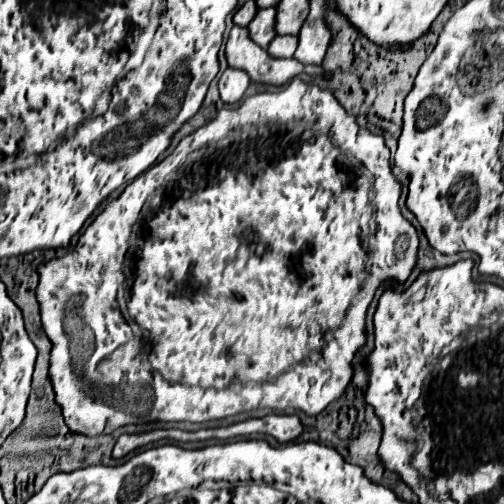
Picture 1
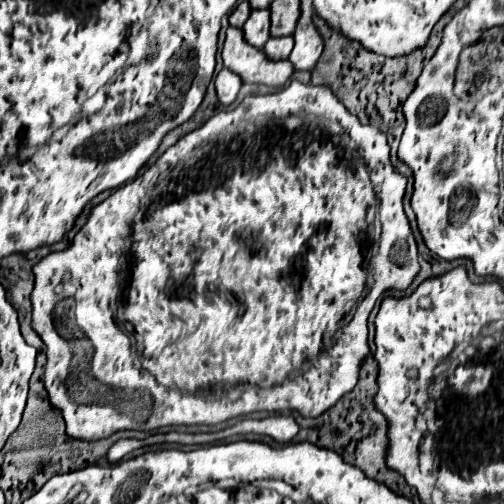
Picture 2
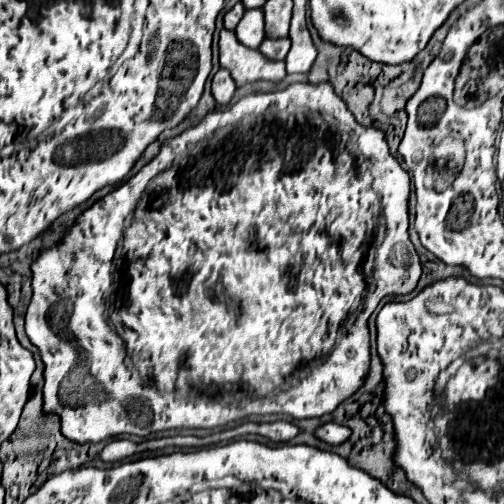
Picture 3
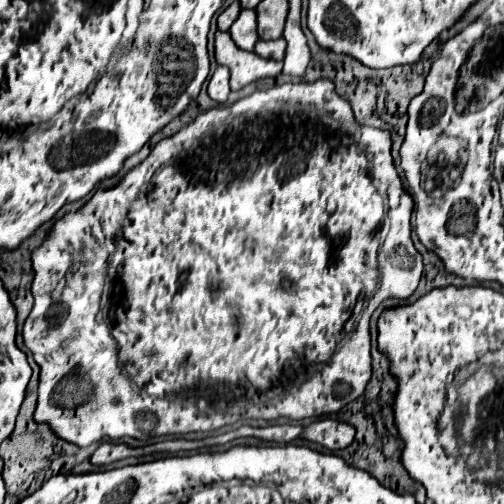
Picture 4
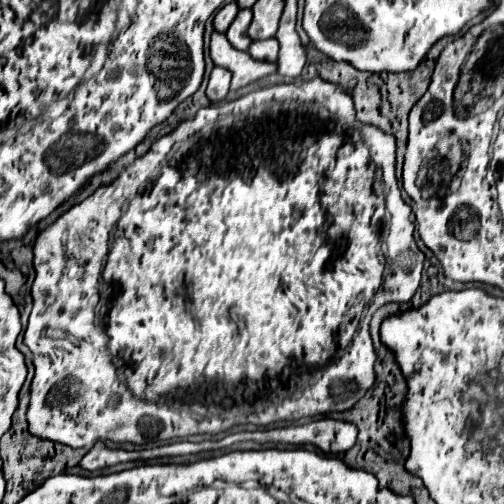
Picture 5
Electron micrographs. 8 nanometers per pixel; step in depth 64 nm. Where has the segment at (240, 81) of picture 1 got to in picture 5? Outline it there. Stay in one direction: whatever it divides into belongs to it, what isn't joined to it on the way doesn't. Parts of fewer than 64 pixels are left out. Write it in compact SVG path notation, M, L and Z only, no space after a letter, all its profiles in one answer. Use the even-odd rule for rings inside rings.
M216 66L210 74L210 82L208 82L208 88L206 88L206 96L212 100L212 102L222 102L228 94L228 86L230 86L230 72Z

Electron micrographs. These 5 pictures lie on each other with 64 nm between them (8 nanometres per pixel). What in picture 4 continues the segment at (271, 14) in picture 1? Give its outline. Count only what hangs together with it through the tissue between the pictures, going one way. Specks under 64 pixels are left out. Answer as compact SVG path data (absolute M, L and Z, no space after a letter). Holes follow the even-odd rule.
M242 10L238 20L232 24L230 28L230 34L232 34L232 40L244 48L244 50L254 50L256 42L260 40L258 38L258 30L256 30L256 22L258 22L258 16L254 10Z

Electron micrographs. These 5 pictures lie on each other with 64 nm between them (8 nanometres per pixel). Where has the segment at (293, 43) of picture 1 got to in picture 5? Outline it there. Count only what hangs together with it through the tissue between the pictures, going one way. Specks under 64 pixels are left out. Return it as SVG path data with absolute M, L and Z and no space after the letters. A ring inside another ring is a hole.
M276 38L254 42L248 48L248 54L252 54L252 58L256 58L256 60L268 60L268 62L276 62L278 60L278 52L280 52L280 44L278 44Z

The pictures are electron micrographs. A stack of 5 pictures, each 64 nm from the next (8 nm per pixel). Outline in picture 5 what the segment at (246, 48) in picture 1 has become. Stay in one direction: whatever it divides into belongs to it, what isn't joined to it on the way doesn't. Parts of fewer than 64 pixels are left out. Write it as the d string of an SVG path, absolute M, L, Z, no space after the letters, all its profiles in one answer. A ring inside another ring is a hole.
M214 32L210 40L210 56L216 66L222 66L232 72L232 86L230 90L244 88L250 82L256 82L268 74L274 74L278 68L274 62L260 62L254 60L248 52L236 50L226 34Z

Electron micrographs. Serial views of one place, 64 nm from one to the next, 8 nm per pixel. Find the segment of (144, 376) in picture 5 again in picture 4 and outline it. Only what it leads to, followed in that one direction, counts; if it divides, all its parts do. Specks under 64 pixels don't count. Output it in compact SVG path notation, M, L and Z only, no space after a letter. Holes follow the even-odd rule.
M330 80L282 84L270 90L254 92L252 96L246 96L234 102L232 106L212 108L200 114L192 124L182 128L178 134L160 140L156 148L150 152L150 156L140 166L130 170L114 188L98 190L84 208L60 218L54 224L48 238L44 240L44 244L32 252L32 268L36 274L32 282L34 306L24 324L26 328L24 342L34 352L34 360L40 364L38 406L34 412L34 420L50 424L56 436L60 436L66 442L72 442L76 446L90 446L106 438L118 440L118 438L130 436L130 438L144 440L144 434L166 436L166 434L186 434L186 432L210 432L226 424L234 424L240 418L264 418L264 420L274 420L280 416L286 416L292 420L316 418L322 414L338 412L348 402L356 400L364 392L372 376L370 332L368 332L368 320L372 312L386 298L412 296L422 276L422 256L418 254L418 250L410 240L410 214L412 214L414 202L410 192L404 190L402 186L402 178L390 156L390 146L392 146L390 132L356 124L350 104L334 90L334 84ZM216 124L224 124L224 128L220 128L220 132L212 132ZM106 270L118 282L114 290L112 310L110 310L110 320L114 324L112 334L108 326L100 326L96 322L96 314L100 310L100 296L106 284ZM118 346L120 346L120 366L128 376L128 380L118 368ZM74 376L78 376L80 382L84 384L84 396L68 394L70 382L64 382L64 380L72 380Z

